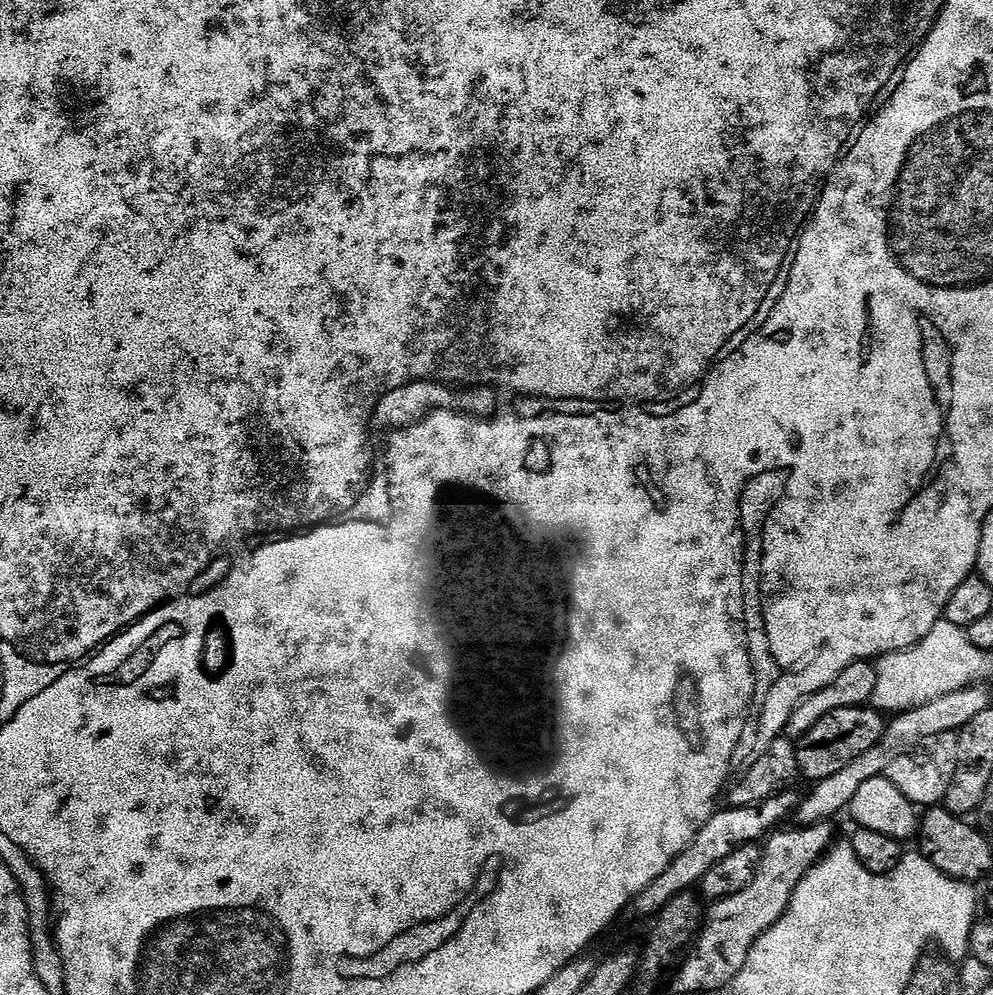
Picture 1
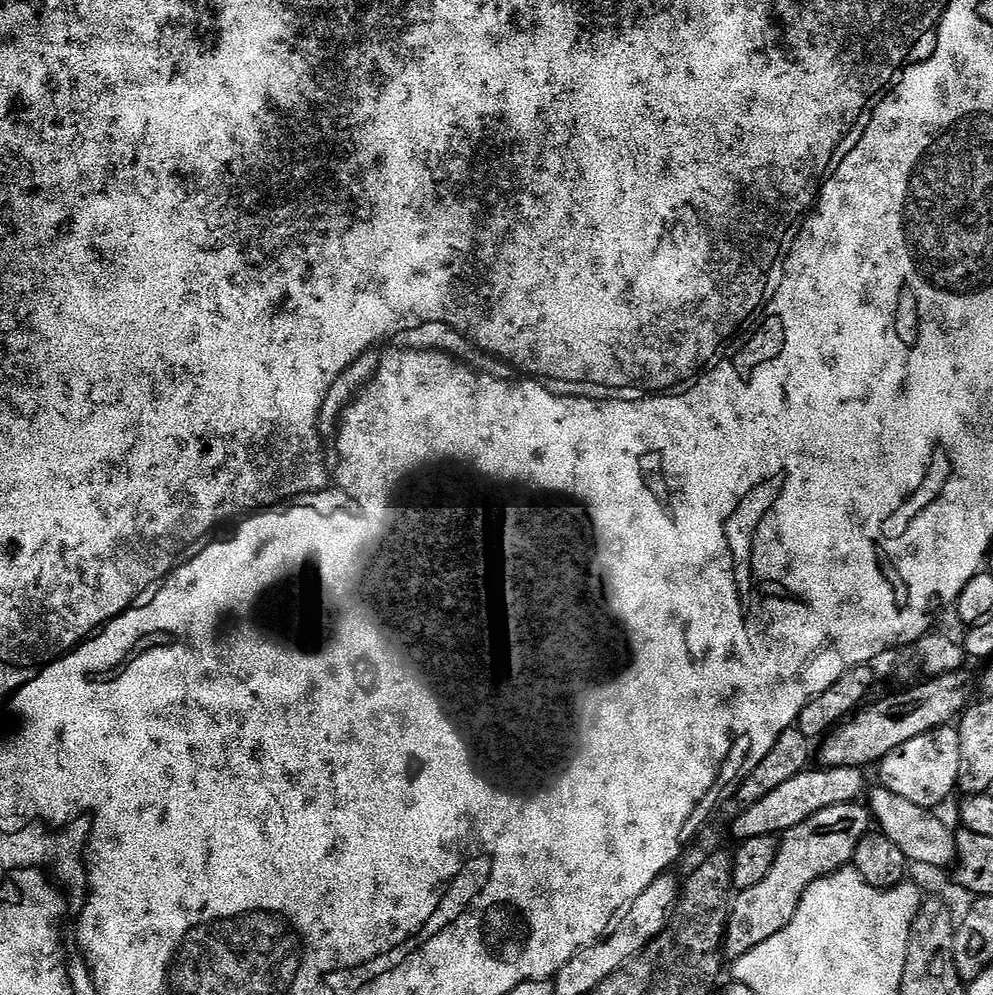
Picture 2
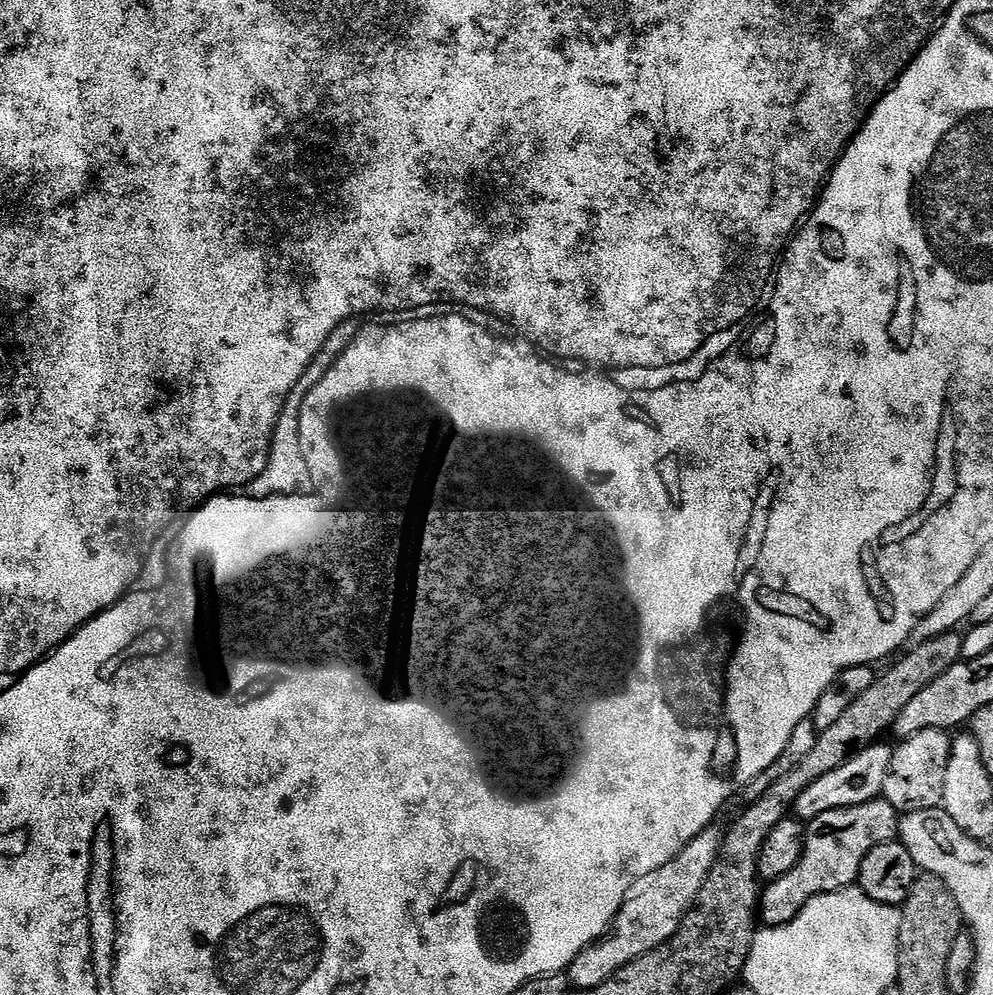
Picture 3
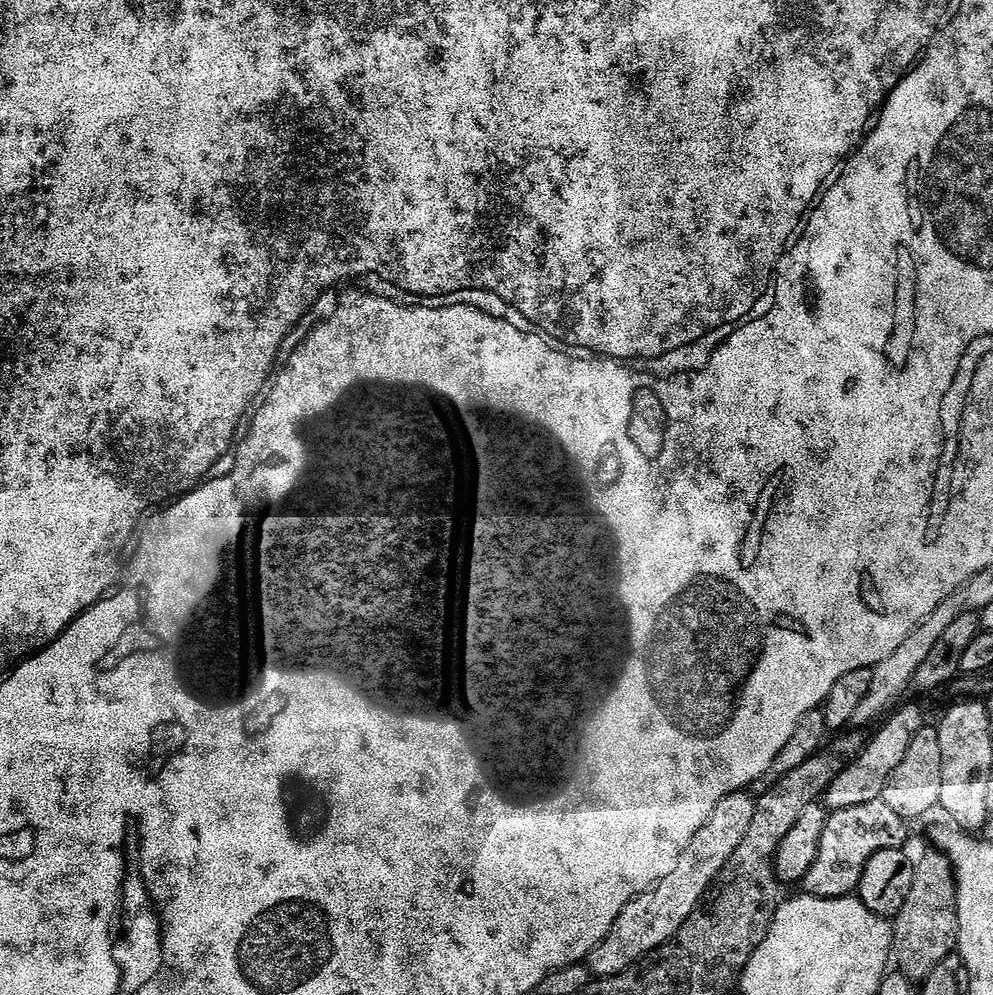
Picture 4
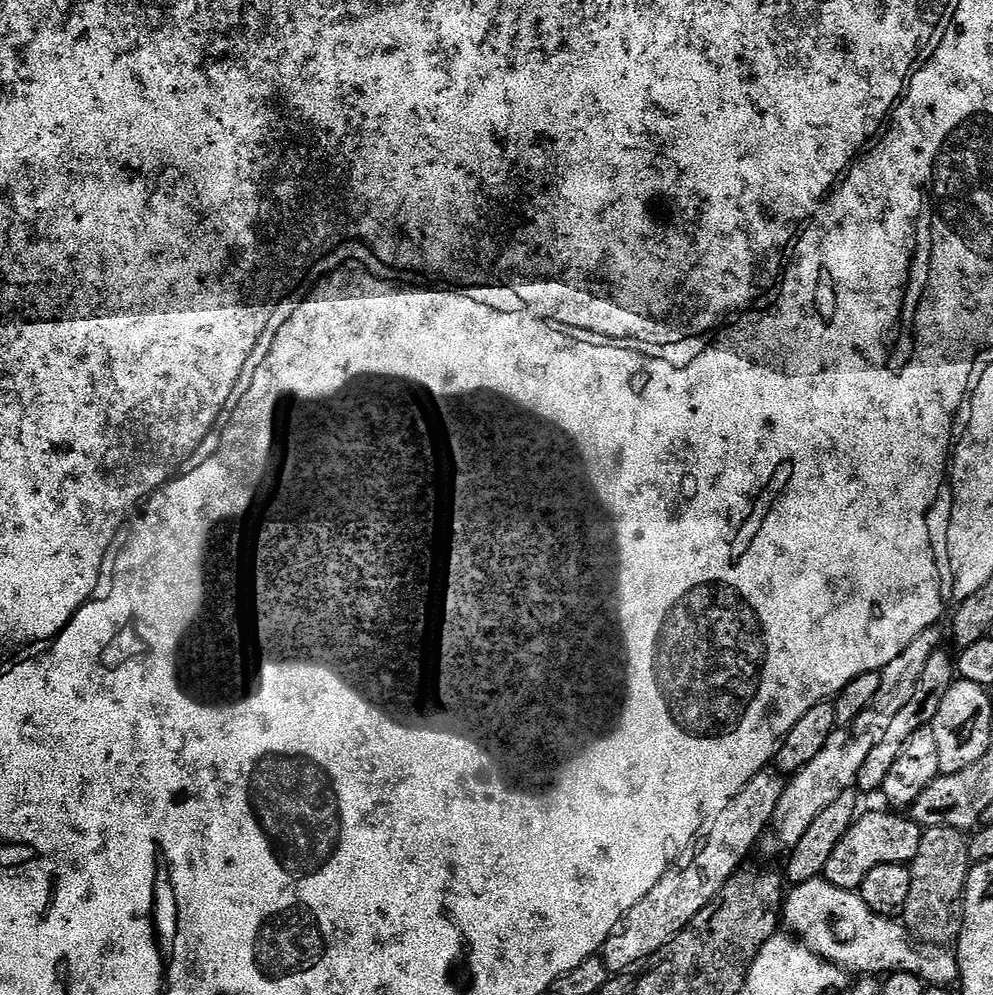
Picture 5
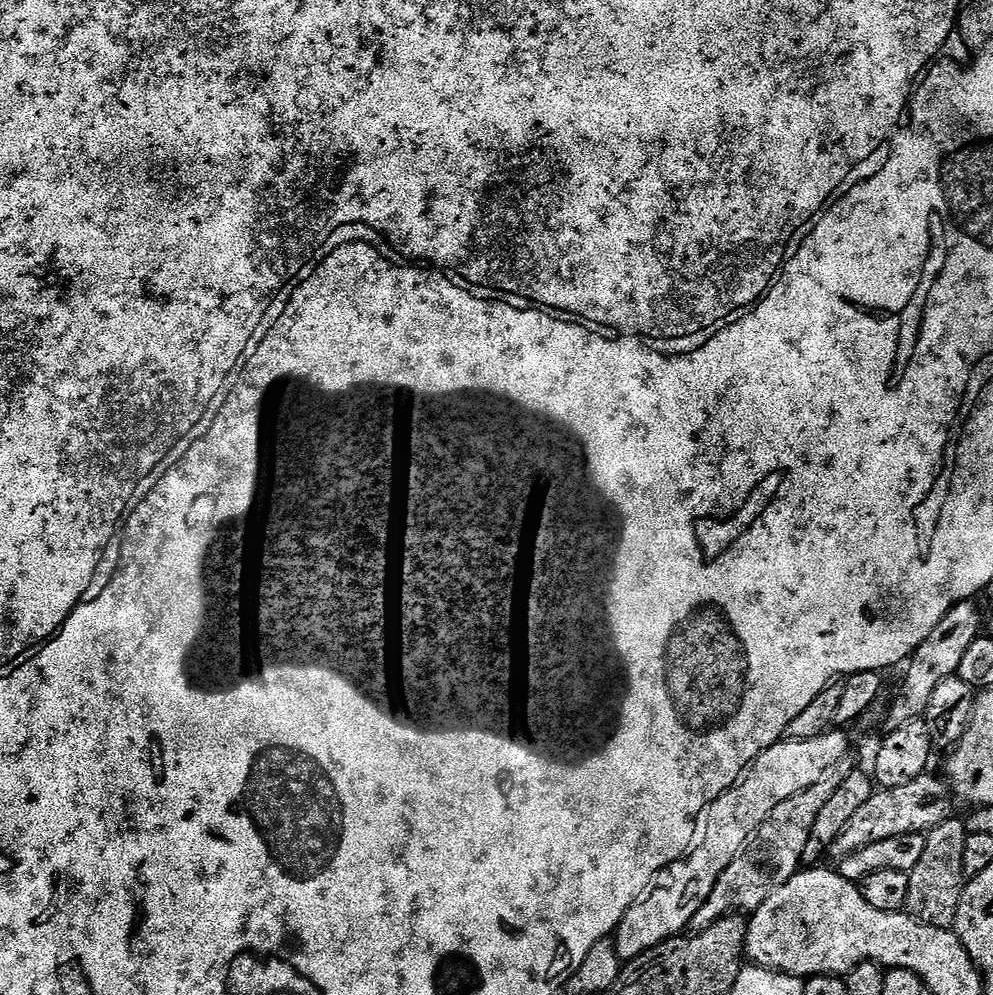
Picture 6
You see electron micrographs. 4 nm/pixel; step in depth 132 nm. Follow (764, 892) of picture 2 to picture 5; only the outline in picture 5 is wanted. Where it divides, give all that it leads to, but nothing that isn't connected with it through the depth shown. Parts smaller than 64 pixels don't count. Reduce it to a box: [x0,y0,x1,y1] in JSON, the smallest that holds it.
[823,812,921,892]

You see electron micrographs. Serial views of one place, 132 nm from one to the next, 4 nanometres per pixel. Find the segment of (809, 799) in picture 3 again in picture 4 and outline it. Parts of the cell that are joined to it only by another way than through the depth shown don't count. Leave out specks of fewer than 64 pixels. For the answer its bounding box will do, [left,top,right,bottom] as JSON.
[822,704,926,812]

